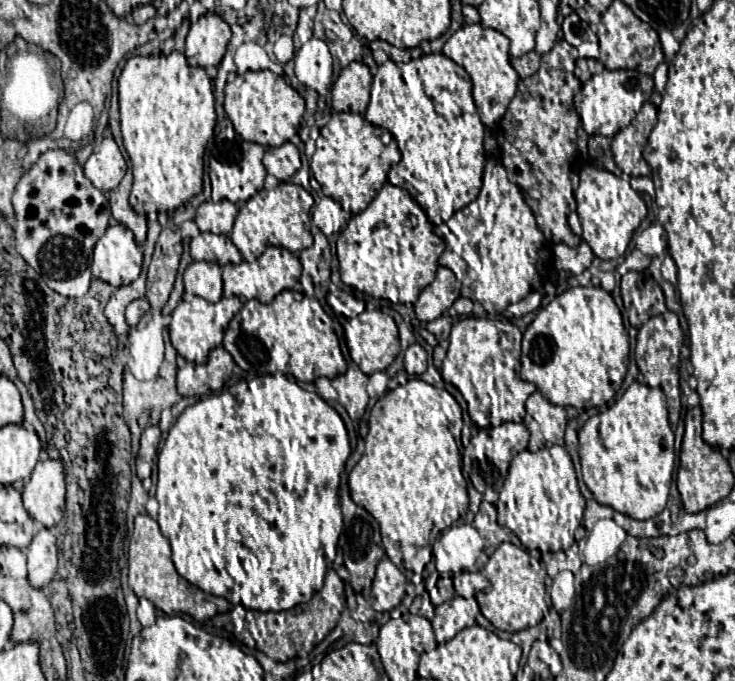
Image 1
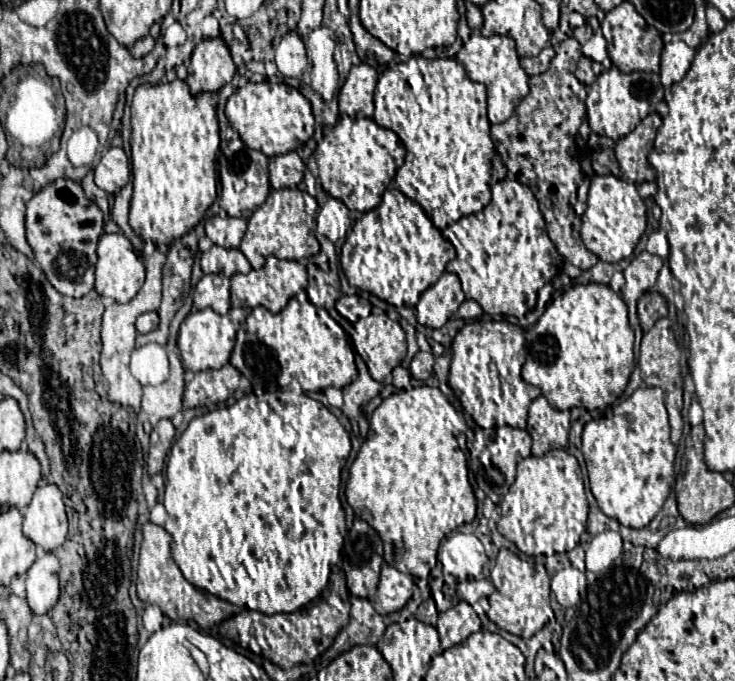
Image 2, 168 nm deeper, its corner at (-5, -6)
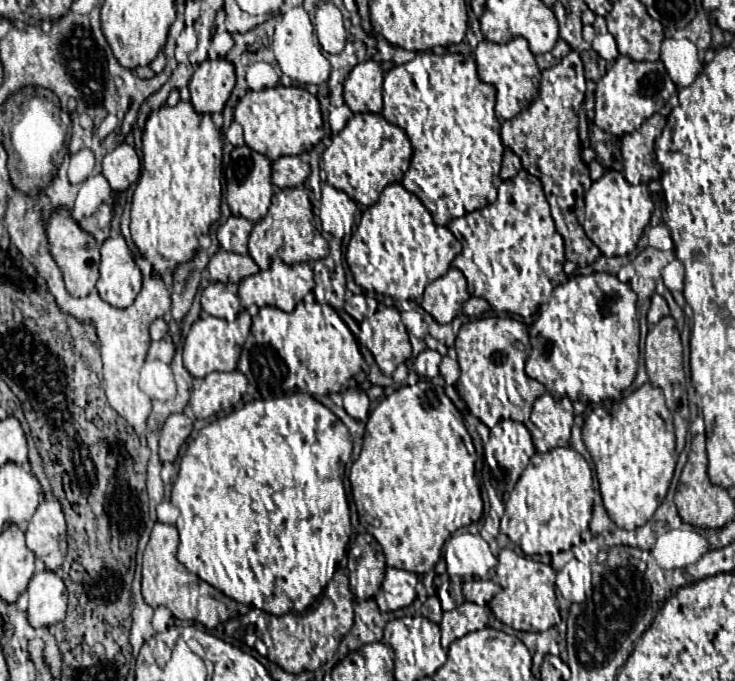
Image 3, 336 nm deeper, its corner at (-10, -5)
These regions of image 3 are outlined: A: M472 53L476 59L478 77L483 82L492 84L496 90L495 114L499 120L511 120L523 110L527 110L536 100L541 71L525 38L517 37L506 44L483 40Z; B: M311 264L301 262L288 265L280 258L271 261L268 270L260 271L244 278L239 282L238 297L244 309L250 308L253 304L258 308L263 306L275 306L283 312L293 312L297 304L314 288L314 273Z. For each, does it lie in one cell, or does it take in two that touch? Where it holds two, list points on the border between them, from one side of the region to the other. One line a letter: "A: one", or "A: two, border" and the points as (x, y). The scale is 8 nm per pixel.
A: one
B: one

